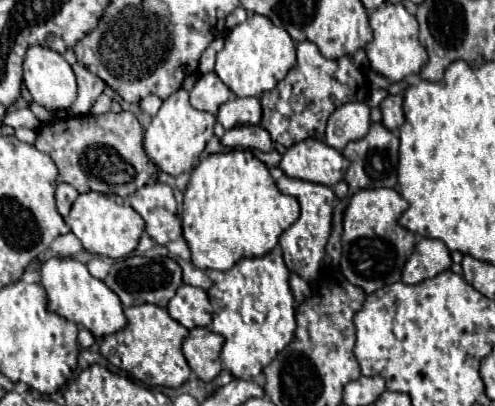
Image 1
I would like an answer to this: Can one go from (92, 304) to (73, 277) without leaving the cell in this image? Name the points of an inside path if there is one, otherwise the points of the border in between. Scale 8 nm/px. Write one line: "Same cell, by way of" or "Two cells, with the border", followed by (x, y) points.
Same cell, by way of (77, 292)

